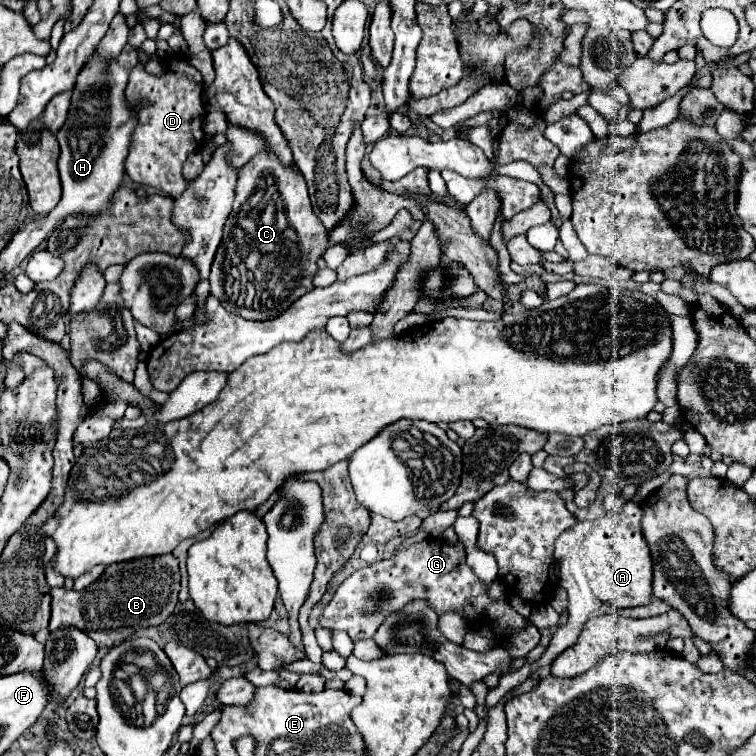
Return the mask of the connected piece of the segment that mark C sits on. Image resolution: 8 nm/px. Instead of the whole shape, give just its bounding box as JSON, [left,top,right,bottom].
[210,150,326,320]

